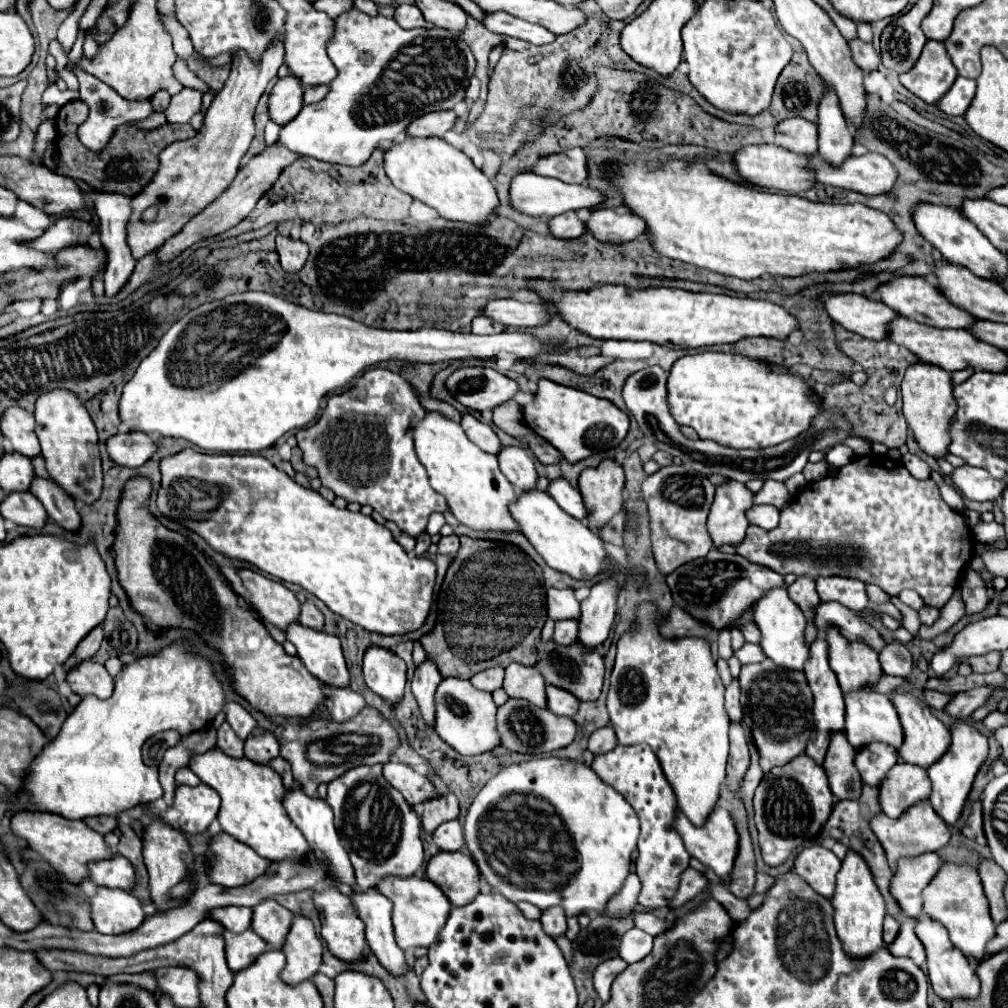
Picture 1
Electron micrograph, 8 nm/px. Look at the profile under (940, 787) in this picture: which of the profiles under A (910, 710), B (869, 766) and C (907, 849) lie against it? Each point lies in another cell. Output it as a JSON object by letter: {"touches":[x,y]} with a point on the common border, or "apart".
{"A":{"touches":[944,752]},"B":"apart","C":{"touches":[938,814]}}

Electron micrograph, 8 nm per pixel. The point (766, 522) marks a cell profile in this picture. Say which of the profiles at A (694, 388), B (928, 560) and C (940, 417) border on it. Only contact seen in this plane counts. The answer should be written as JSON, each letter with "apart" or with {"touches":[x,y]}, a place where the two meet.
{"A":"apart","B":{"touches":[766,528]},"C":"apart"}

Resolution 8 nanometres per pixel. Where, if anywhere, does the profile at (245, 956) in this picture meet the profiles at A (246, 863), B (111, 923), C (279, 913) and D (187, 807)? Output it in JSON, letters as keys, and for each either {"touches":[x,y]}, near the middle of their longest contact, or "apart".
{"A":"apart","B":"apart","C":{"touches":[261,938]},"D":"apart"}

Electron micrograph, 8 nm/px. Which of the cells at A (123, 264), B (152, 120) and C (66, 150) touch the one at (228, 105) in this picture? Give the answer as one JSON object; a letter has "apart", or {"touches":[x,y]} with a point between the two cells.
{"A":{"touches":[126,231]},"B":"apart","C":{"touches":[159,161]}}

